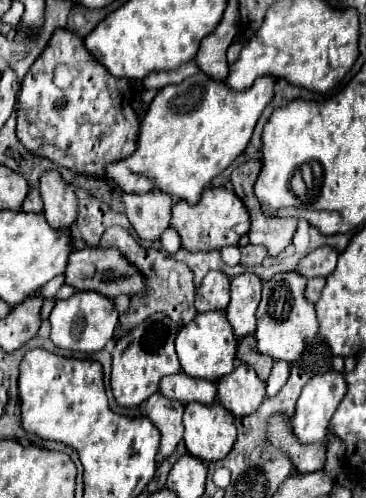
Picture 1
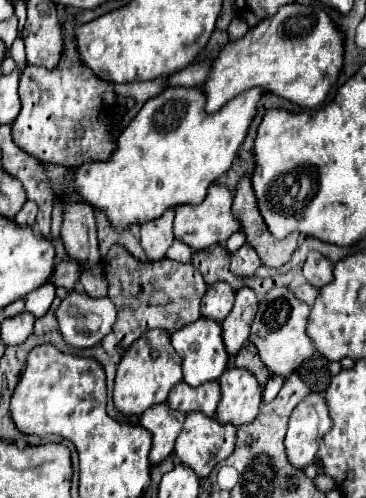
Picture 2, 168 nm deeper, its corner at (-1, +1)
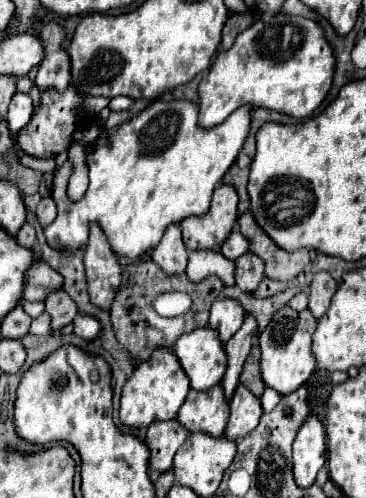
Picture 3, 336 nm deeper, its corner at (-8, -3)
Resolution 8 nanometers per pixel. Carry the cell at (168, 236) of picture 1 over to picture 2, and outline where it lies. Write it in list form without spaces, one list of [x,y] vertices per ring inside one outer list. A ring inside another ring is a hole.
[[[175,240],[171,244],[171,248],[167,250],[167,258],[169,260],[175,260],[175,262],[181,262],[181,264],[191,264],[191,258],[193,258],[193,248],[189,248],[187,244],[181,244],[179,240]]]

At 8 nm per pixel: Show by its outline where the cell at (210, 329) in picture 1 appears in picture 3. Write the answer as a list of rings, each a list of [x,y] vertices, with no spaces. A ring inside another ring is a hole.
[[[210,326],[182,334],[174,344],[174,352],[194,390],[208,390],[224,378],[228,356]]]

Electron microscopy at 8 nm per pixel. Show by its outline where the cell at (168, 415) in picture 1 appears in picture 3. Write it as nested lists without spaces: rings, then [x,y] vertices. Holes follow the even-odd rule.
[[[160,420],[160,424],[148,426],[146,444],[150,448],[150,472],[154,476],[172,468],[174,454],[188,434],[190,432],[178,420]]]

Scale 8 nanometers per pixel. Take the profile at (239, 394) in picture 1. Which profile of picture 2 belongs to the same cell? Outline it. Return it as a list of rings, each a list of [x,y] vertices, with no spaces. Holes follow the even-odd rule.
[[[227,368],[221,378],[221,402],[217,406],[217,422],[243,426],[255,420],[261,406],[261,386],[253,374],[243,368]]]

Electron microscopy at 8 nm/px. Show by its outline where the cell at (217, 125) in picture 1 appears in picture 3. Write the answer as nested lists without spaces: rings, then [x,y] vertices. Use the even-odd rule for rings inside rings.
[[[190,100],[152,102],[130,122],[110,130],[110,142],[96,140],[88,154],[90,186],[76,204],[66,198],[70,164],[66,162],[54,176],[54,200],[58,218],[44,230],[54,248],[80,248],[88,240],[90,222],[98,222],[112,250],[118,256],[138,258],[152,250],[168,224],[178,224],[186,216],[208,212],[212,192],[234,164],[250,130],[252,108],[238,108],[216,128],[198,126],[198,104]]]

